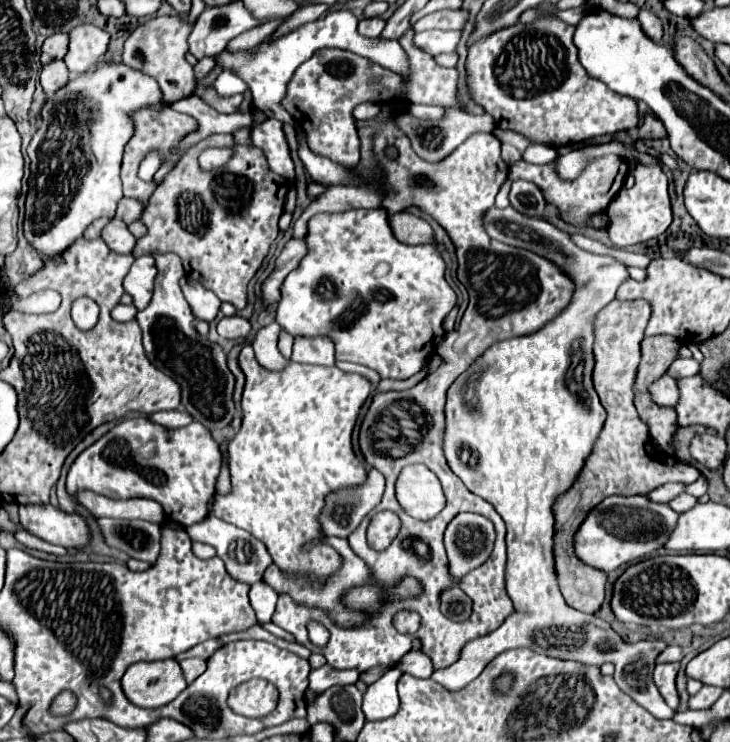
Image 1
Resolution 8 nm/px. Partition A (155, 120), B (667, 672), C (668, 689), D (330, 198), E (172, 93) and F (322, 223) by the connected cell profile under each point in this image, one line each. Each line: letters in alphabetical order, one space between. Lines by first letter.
A
B C
D
E
F

